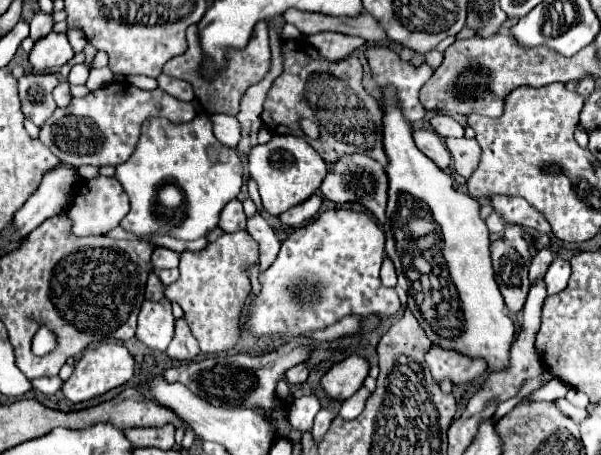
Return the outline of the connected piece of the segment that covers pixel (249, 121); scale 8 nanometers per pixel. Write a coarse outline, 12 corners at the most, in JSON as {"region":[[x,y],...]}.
{"region":[[271,28],[271,68],[241,98],[241,142],[247,154],[263,126],[261,112],[273,80],[283,72],[281,36]]}

